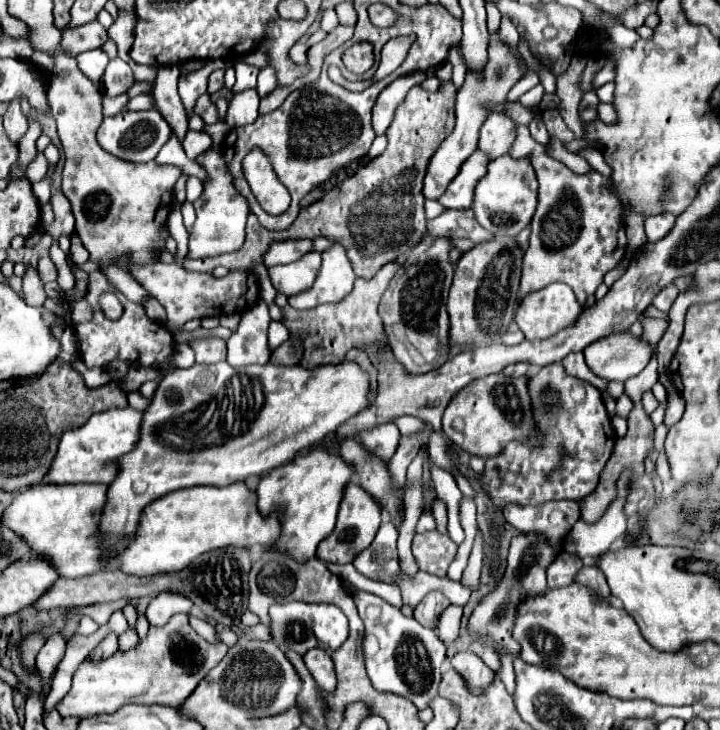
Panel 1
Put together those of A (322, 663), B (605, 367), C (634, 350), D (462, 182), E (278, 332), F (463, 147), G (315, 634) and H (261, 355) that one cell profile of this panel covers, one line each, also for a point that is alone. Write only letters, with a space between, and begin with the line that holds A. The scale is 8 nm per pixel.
A
B C
D
E
F
G
H

